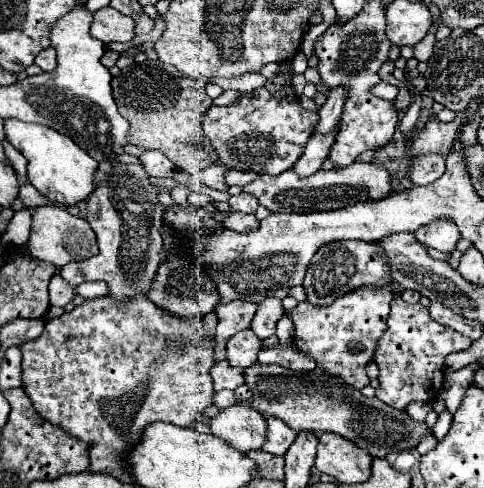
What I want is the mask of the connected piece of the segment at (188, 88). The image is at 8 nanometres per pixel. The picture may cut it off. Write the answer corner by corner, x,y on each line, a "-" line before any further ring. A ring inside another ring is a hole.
146,60
144,64
132,64
128,68
122,68
120,74
112,78
112,92
114,92
114,100
118,104
120,114
130,122
130,128
132,128
130,144
140,146
144,150
164,152
174,162
174,166
186,174
200,172
216,162
218,158
216,150
210,148
202,130
202,116
212,106
212,98
206,94
204,80
186,78
174,66
168,66
160,60

